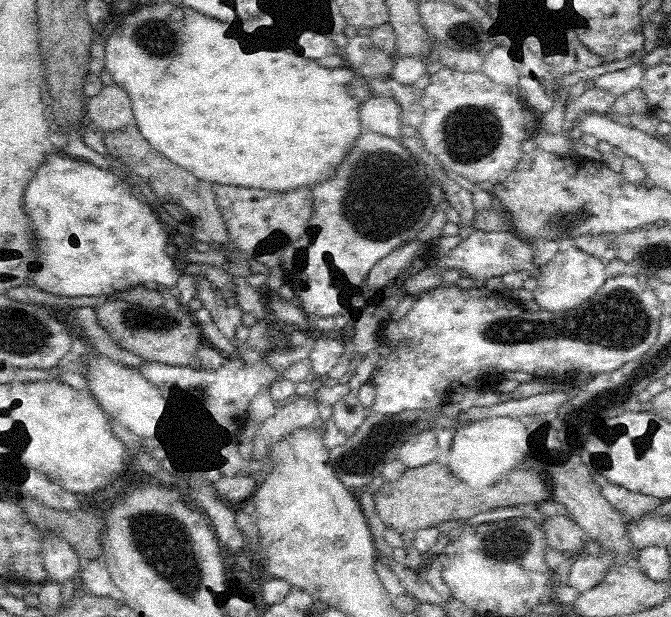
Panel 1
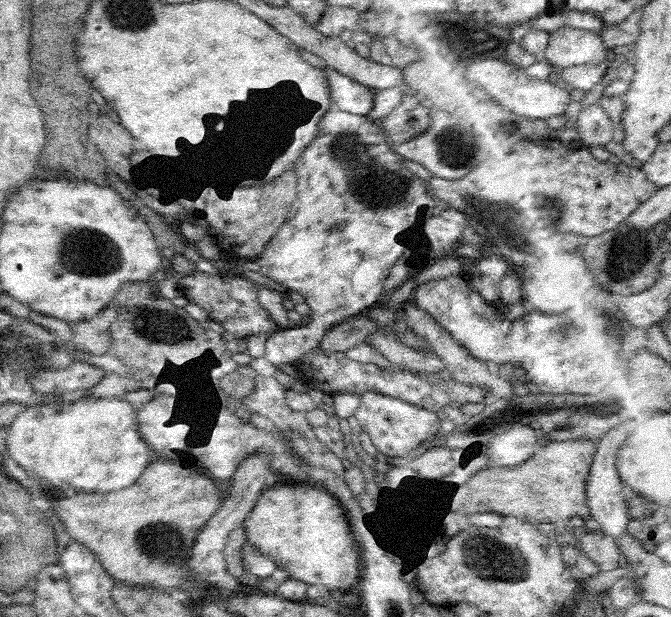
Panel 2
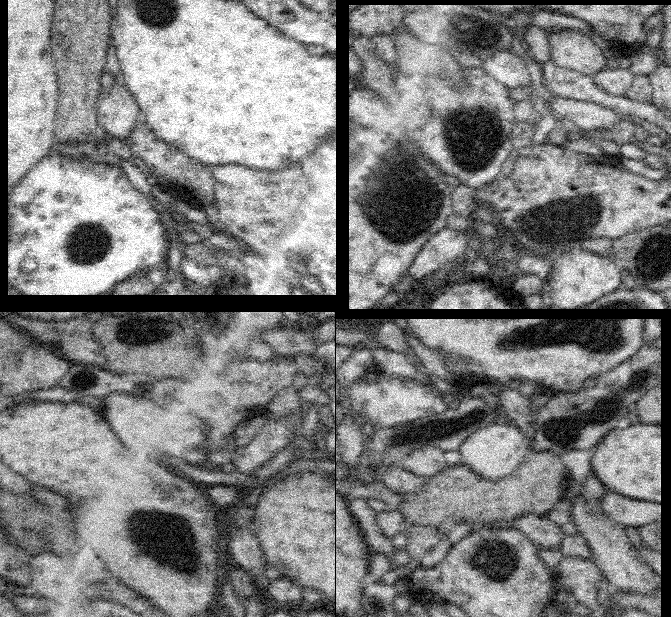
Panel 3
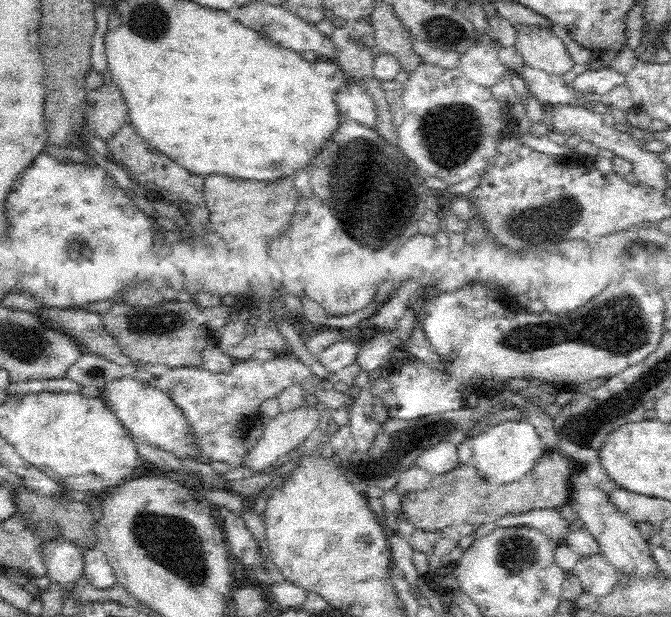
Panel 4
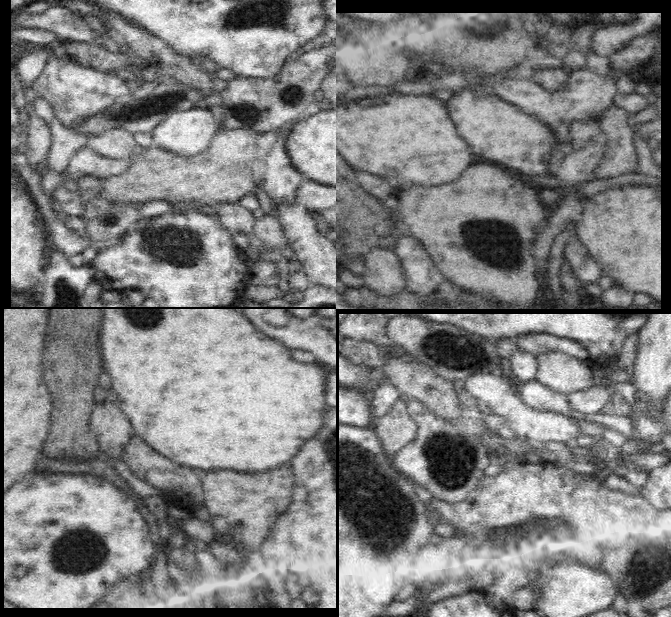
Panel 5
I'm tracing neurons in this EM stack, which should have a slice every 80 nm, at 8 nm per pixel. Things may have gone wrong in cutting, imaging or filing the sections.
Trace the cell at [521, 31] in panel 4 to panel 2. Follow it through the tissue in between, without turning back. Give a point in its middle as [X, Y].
[568, 48]

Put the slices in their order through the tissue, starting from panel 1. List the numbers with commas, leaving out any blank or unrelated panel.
1, 4, 3, 5, 2

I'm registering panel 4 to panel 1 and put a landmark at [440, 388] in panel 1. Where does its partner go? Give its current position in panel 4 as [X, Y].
[454, 395]

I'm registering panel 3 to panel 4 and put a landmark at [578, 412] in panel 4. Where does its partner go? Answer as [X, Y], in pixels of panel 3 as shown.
[563, 415]

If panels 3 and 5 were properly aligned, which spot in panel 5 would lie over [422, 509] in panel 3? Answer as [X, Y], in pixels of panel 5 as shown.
[111, 194]

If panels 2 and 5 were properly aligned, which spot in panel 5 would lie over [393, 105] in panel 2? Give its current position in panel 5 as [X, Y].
[384, 411]

